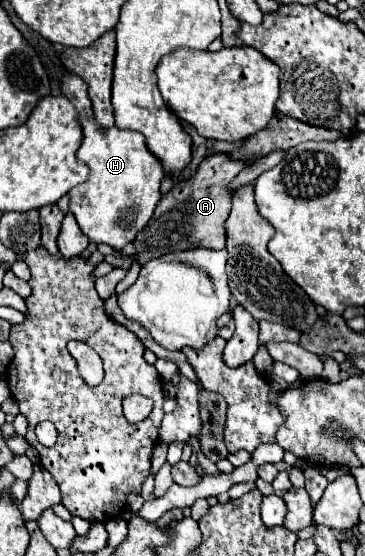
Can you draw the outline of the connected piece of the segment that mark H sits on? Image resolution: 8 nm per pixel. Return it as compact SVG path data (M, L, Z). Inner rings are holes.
M64 71L60 89L78 111L78 121L84 129L84 141L78 149L78 159L90 167L88 181L76 185L68 193L70 213L90 241L108 243L113 247L116 257L126 257L121 253L122 247L130 243L148 223L160 201L160 181L164 177L162 163L150 153L142 133L118 127L102 127L96 123L88 97L88 85L80 77Z

